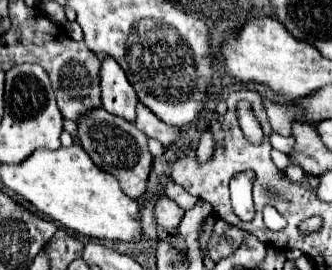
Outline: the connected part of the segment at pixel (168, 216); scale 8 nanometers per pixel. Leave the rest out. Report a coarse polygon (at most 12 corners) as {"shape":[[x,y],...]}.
{"shape":[[166,195],[156,205],[156,223],[166,231],[174,231],[184,217]]}

